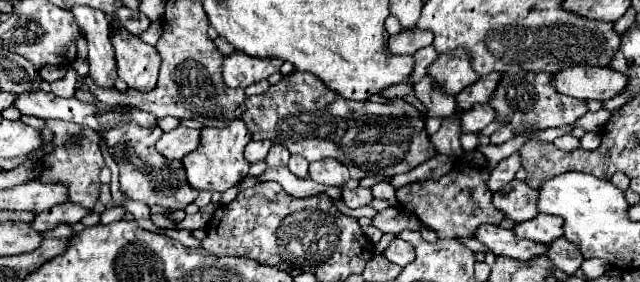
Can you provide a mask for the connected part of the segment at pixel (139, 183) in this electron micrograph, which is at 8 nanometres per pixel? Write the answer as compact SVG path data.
M32 91L22 93L16 99L16 109L22 115L34 115L40 119L62 119L72 121L78 125L86 125L106 139L106 145L116 159L120 167L120 191L134 201L142 201L148 207L160 205L166 209L184 209L186 205L194 203L198 197L198 191L192 189L186 181L184 165L182 161L168 161L164 155L158 153L156 141L162 135L162 129L158 127L158 119L152 113L140 111L136 107L126 105L104 105L104 103L82 103L76 97L60 99L54 93L44 91Z

